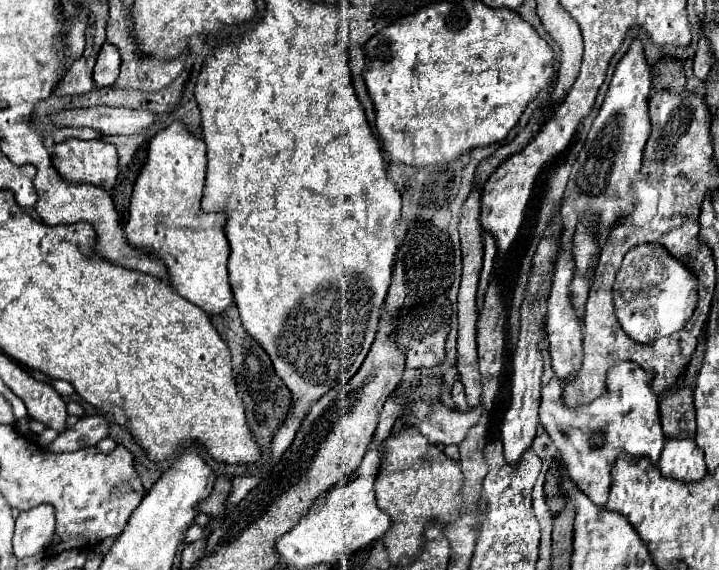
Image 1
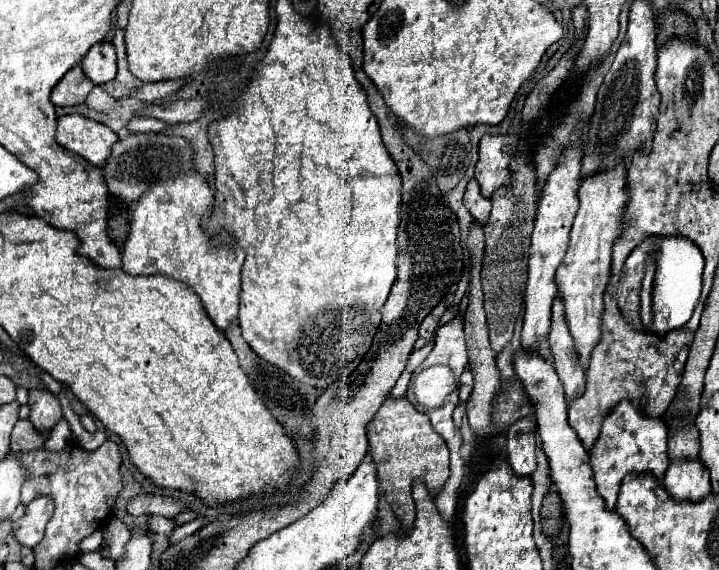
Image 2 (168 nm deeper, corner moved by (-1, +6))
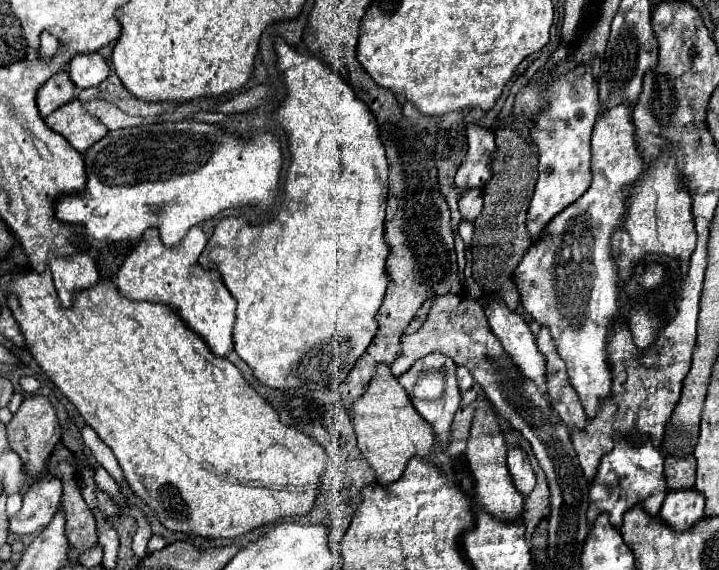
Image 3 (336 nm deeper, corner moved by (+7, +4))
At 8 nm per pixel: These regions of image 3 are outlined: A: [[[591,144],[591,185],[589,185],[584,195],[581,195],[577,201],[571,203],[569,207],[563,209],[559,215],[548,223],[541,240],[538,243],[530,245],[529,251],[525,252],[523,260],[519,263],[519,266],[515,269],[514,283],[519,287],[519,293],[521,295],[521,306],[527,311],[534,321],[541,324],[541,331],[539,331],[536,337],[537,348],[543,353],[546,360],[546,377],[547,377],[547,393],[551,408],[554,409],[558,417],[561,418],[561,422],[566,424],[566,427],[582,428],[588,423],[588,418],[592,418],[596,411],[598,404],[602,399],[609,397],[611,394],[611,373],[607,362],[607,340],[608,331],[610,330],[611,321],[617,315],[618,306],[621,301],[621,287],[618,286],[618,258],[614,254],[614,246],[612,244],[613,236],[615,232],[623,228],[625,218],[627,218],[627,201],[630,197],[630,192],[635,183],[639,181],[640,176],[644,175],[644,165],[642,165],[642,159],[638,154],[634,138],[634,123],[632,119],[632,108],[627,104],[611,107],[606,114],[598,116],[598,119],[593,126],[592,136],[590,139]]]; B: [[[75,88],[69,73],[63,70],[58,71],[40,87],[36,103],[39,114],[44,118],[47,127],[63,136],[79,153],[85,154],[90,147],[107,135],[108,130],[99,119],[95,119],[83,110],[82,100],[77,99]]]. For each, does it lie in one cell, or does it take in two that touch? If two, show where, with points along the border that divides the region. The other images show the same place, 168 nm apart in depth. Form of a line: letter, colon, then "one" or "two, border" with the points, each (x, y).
A: two, border (542, 326), (548, 329), (558, 355), (564, 363), (570, 385), (588, 417)
B: two, border (76, 98), (59, 106), (44, 118)

